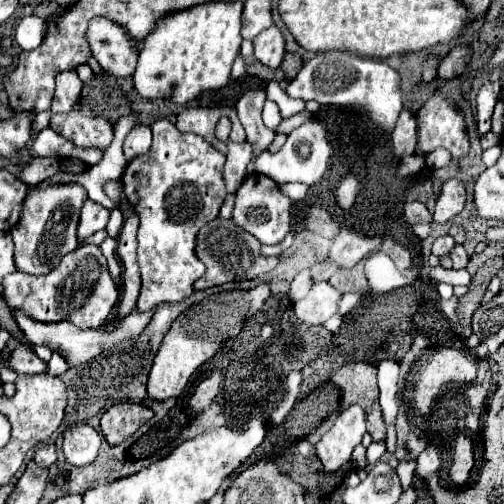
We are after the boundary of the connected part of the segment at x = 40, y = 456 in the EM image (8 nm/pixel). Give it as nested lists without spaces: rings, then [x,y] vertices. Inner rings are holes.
[[[46,444],[42,448],[36,450],[34,454],[34,462],[40,464],[40,466],[52,466],[56,462],[56,450],[54,450],[54,444]]]

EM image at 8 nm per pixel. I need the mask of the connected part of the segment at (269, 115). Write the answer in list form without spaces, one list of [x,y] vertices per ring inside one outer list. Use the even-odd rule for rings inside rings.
[[[272,100],[265,101],[262,112],[262,119],[265,126],[269,129],[275,130],[278,127],[282,121],[282,118],[280,113],[278,113],[278,104],[276,104],[276,102],[272,102]]]

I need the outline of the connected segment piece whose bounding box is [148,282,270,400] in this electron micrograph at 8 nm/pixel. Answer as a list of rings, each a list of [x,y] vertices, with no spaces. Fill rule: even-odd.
[[[262,282],[252,290],[228,290],[228,292],[216,292],[208,296],[206,300],[190,306],[184,314],[176,318],[168,334],[164,336],[164,342],[154,356],[154,364],[148,376],[148,396],[154,400],[166,400],[166,398],[178,398],[188,384],[190,376],[196,372],[200,364],[210,360],[222,342],[228,338],[234,338],[240,334],[246,318],[254,316],[266,298],[270,296],[270,284]],[[168,342],[172,342],[172,356],[168,358]]]

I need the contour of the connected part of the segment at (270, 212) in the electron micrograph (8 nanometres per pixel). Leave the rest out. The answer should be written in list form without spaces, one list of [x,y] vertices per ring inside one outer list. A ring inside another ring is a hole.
[[[254,172],[242,182],[242,186],[236,192],[232,220],[236,222],[236,226],[240,226],[242,230],[250,232],[262,244],[278,244],[290,232],[290,224],[292,224],[290,206],[292,206],[290,198],[280,192],[278,184],[272,178]]]

